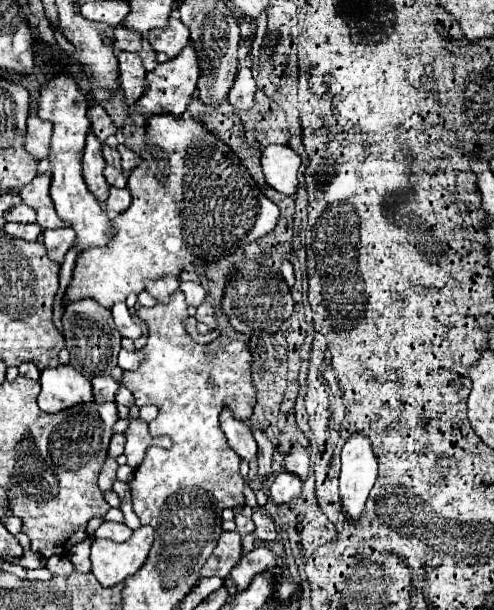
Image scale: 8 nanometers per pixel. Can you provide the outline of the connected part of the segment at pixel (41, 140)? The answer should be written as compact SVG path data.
M30 113L24 147L26 151L30 151L30 155L34 155L34 159L42 161L48 157L52 129L53 125L42 121L36 113Z

